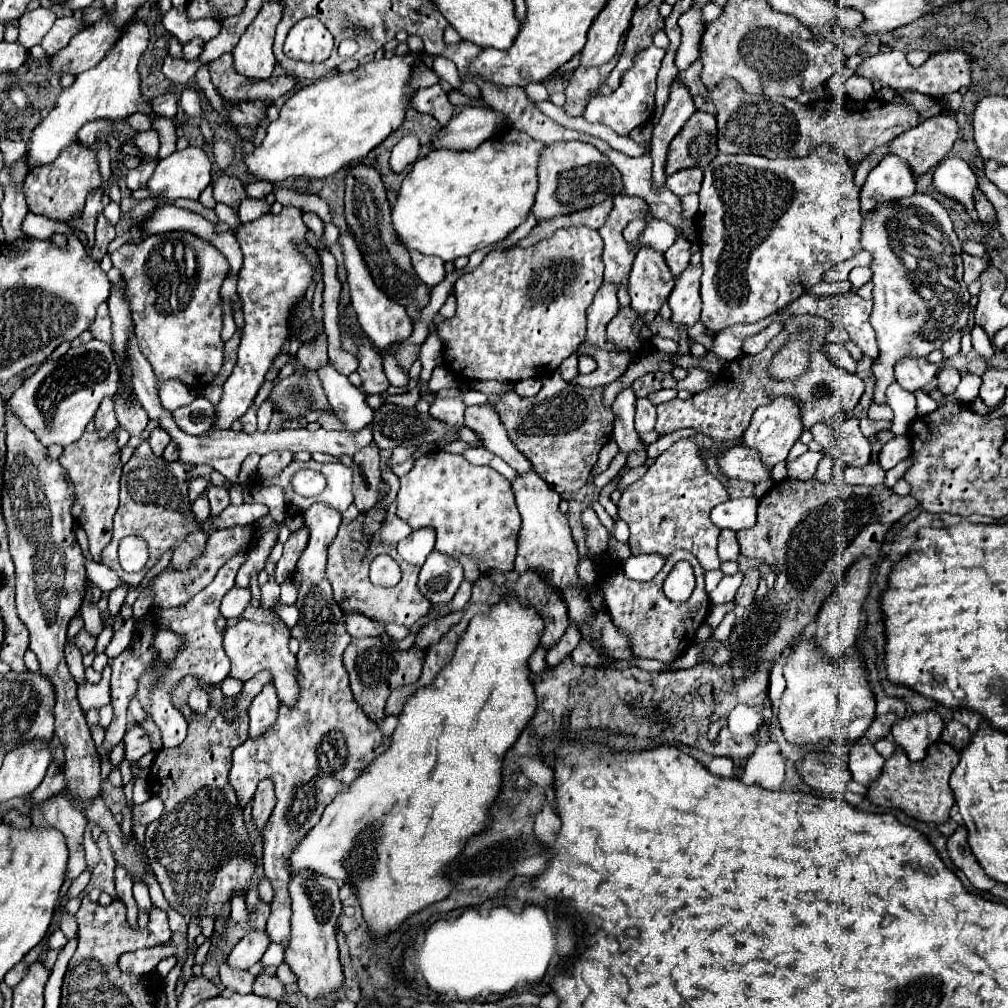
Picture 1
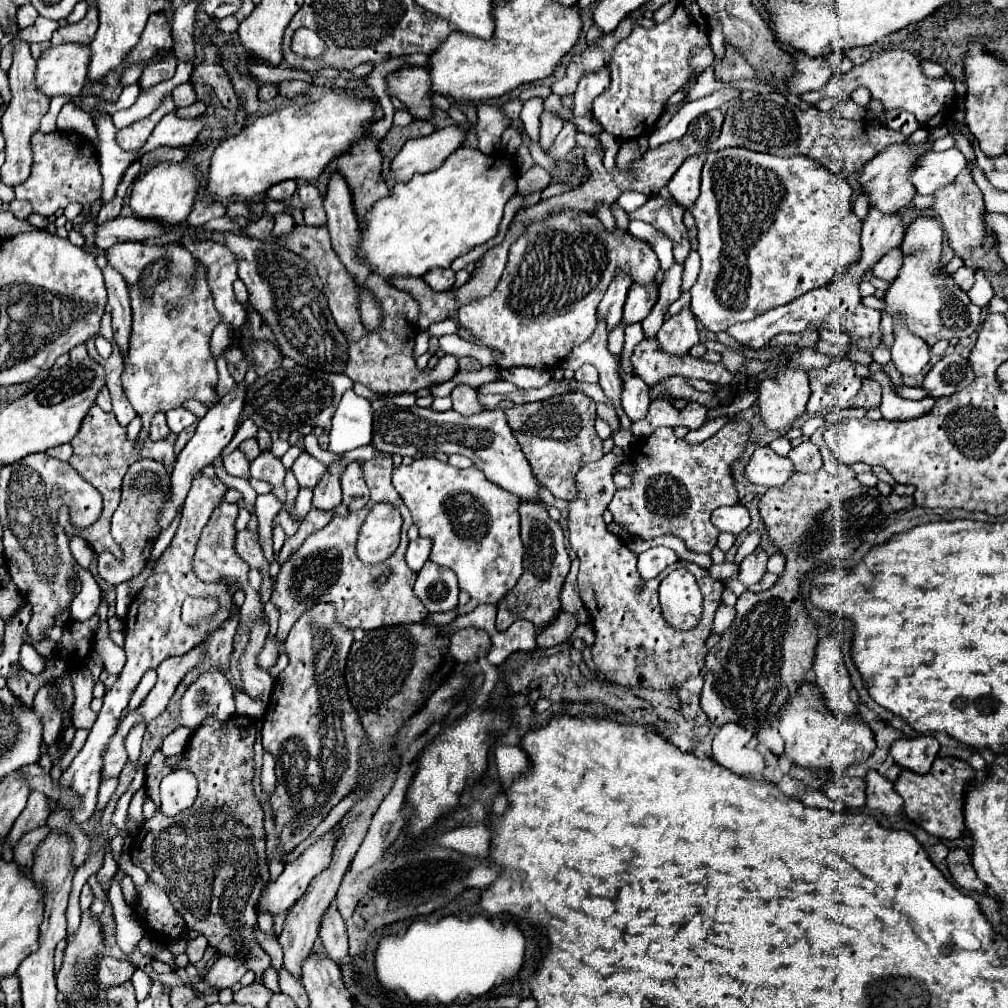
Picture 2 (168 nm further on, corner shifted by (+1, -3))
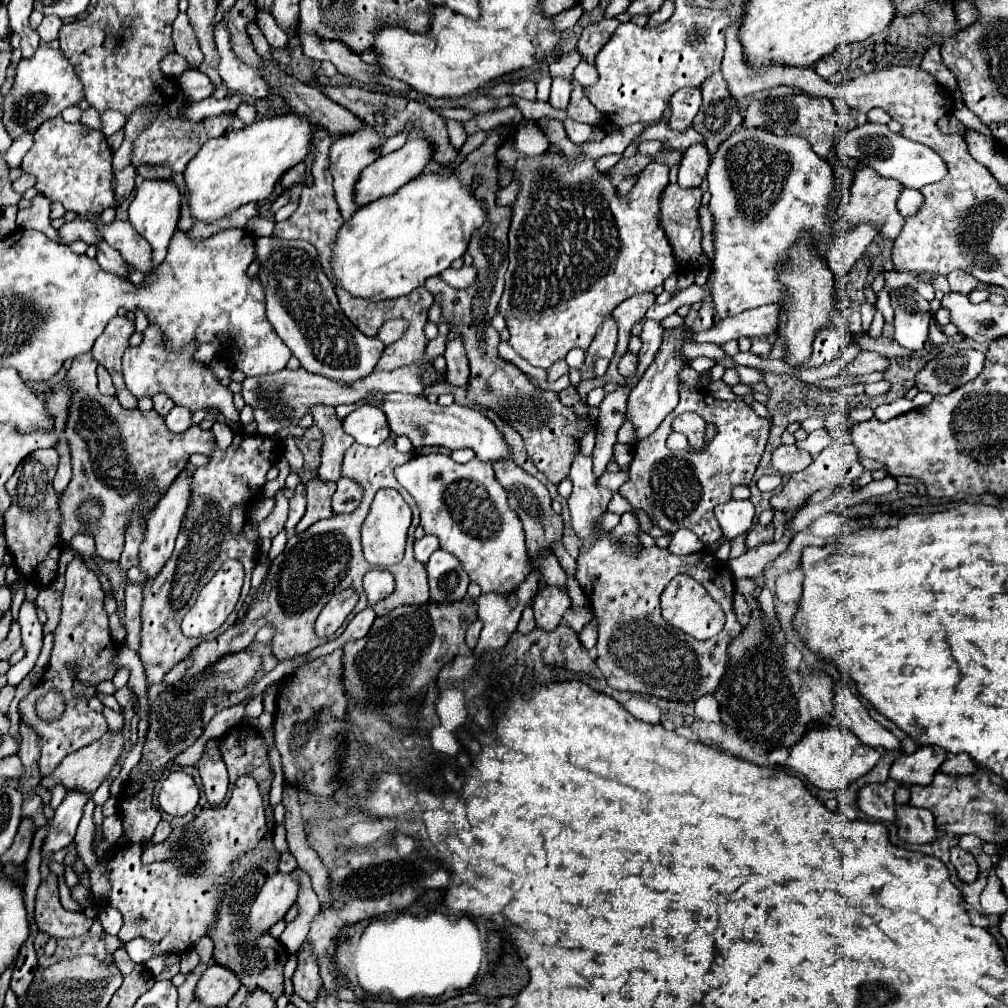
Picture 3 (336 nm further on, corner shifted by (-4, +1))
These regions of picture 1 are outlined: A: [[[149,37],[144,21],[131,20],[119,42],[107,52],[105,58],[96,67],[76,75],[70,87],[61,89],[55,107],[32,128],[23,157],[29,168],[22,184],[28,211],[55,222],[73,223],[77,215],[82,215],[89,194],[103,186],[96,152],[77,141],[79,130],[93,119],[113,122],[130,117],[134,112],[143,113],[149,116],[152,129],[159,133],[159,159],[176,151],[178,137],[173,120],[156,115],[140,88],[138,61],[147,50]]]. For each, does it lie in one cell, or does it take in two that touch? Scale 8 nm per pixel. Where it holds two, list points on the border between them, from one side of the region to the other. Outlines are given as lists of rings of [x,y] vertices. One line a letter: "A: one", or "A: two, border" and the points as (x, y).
A: two, border (77, 141), (72, 142), (53, 162), (29, 169)

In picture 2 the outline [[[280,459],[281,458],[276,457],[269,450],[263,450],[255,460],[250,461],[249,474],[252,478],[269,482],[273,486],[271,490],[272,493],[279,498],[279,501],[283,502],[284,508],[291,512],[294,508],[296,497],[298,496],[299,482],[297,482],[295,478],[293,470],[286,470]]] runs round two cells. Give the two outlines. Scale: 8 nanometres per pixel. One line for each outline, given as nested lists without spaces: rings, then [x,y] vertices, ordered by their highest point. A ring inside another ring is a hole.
[[[263,450],[255,460],[250,461],[249,474],[252,478],[269,482],[273,486],[272,493],[284,504],[286,501],[286,490],[283,482],[287,470],[280,459],[269,450]]]
[[[292,469],[286,471],[283,483],[286,490],[286,501],[284,503],[284,508],[291,512],[294,508],[294,503],[299,491],[299,482],[297,482]]]

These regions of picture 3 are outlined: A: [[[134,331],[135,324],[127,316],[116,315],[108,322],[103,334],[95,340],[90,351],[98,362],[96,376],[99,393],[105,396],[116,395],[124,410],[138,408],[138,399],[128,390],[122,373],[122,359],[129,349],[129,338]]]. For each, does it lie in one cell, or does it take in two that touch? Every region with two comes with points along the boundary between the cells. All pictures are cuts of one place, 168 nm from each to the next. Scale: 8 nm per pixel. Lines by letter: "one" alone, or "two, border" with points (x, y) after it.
A: two, border (98, 365), (101, 365), (110, 376), (116, 394)

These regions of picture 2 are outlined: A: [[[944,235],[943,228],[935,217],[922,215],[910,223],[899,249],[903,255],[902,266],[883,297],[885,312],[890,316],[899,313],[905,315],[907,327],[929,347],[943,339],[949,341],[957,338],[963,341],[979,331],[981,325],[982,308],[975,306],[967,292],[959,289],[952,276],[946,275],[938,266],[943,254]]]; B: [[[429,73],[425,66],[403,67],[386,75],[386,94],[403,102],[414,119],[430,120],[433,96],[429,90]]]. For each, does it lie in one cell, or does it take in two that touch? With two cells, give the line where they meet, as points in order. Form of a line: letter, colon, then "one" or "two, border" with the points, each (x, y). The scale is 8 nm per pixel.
A: one
B: one

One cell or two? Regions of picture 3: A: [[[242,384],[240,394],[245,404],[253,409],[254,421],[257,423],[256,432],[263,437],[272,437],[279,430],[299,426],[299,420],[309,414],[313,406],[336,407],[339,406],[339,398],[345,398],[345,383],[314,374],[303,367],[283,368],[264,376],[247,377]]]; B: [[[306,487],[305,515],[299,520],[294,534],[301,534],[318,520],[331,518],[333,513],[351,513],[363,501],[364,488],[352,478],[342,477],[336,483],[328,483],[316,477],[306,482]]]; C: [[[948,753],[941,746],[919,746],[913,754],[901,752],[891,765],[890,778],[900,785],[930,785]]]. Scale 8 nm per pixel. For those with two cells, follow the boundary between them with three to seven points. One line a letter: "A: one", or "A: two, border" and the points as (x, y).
A: one
B: two, border (336, 483), (331, 499), (331, 506), (334, 512)
C: one

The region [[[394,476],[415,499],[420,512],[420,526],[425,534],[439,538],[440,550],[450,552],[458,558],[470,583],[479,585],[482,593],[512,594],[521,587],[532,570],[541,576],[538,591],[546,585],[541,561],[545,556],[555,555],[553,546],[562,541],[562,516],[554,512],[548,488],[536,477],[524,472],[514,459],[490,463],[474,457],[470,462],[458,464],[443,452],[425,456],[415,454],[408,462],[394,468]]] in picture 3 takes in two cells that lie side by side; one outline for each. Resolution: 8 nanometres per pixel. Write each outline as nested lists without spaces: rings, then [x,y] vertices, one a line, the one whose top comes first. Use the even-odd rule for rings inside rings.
[[[443,452],[425,456],[415,454],[408,462],[394,468],[394,476],[402,488],[415,499],[420,512],[420,526],[425,534],[439,538],[440,550],[450,552],[458,558],[470,578],[470,583],[479,585],[485,594],[507,595],[521,587],[533,570],[532,561],[527,554],[523,523],[509,507],[507,491],[497,480],[492,463],[474,457],[470,462],[458,464]]]
[[[514,459],[500,460],[492,463],[493,470],[497,480],[503,485],[503,489],[507,491],[509,507],[517,513],[520,521],[523,523],[524,533],[526,536],[526,549],[528,558],[532,561],[532,569],[541,577],[538,581],[538,591],[546,585],[544,582],[541,561],[548,555],[555,555],[555,544],[561,542],[563,538],[563,520],[561,515],[556,514],[552,508],[552,498],[548,488],[539,482],[537,478],[530,476],[524,472]]]

